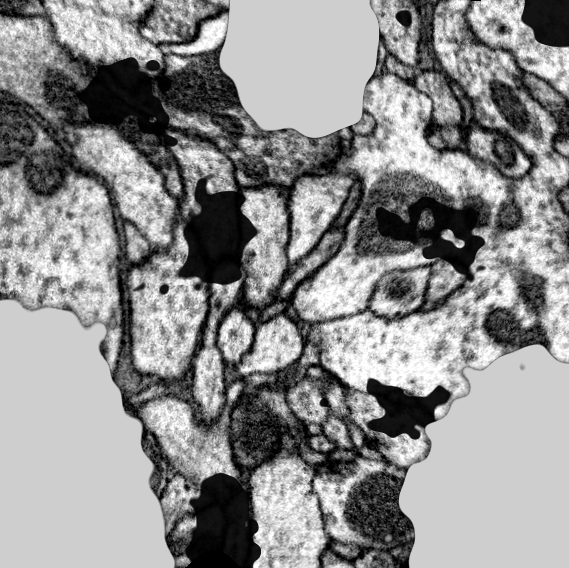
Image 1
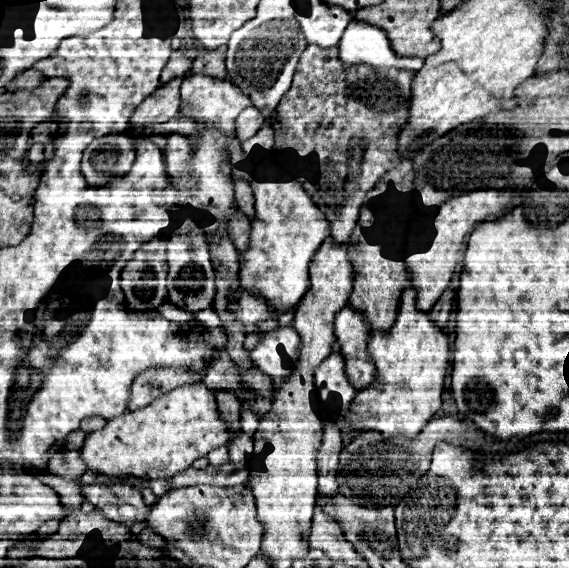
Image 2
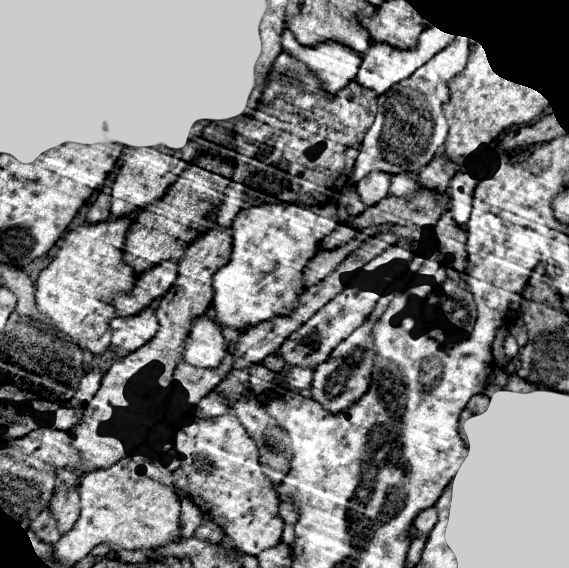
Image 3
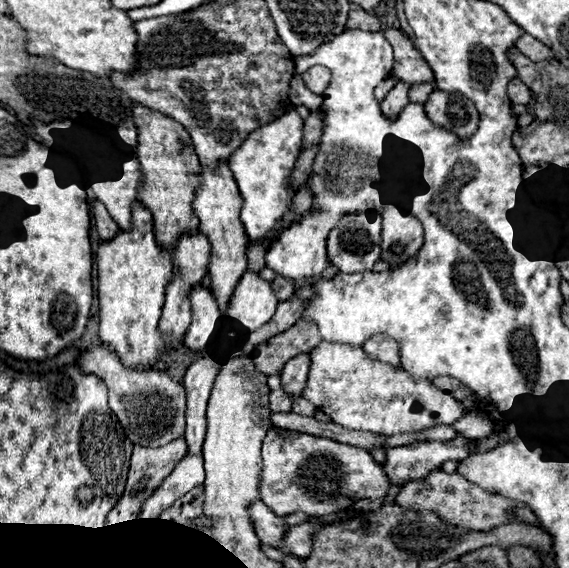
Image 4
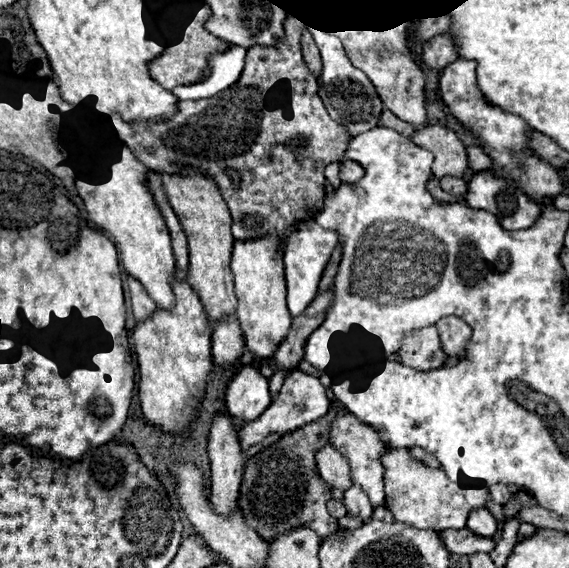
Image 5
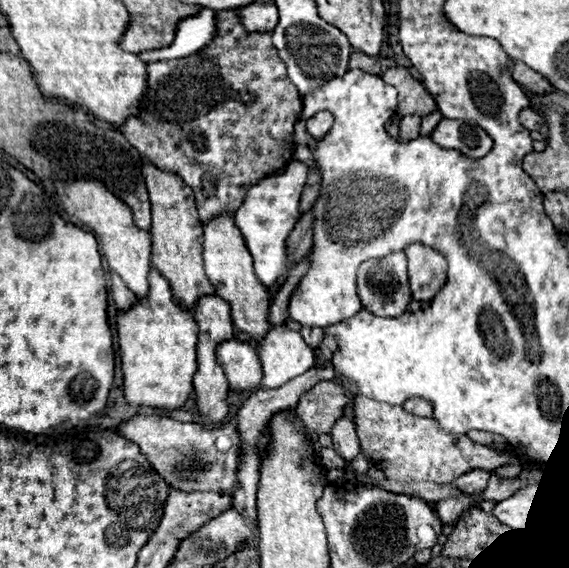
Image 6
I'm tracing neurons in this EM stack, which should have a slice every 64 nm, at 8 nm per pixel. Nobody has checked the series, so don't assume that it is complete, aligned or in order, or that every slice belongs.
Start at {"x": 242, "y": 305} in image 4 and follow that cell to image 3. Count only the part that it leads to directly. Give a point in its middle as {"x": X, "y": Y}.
{"x": 206, "y": 347}

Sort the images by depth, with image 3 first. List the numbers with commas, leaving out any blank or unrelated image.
3, 2, 4, 6, 1, 5

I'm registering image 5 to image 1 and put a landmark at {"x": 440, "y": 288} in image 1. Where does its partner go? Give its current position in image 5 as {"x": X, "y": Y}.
{"x": 451, "y": 343}

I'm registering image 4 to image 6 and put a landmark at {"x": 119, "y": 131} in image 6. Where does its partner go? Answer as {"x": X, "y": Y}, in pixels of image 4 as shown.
{"x": 99, "y": 77}

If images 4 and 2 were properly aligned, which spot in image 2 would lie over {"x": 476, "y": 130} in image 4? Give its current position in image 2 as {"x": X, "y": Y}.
{"x": 83, "y": 170}

